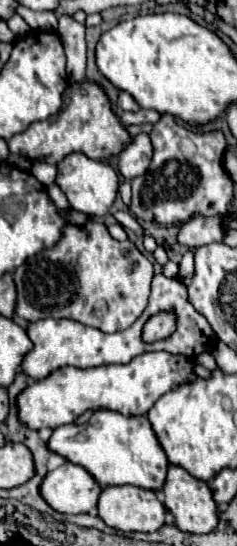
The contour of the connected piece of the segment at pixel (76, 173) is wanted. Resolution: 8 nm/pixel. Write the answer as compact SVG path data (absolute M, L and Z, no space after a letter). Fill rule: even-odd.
M72 153L58 163L58 177L56 183L66 193L68 203L90 217L104 217L110 213L110 207L118 195L118 175L116 171L102 161L94 161L84 153Z

